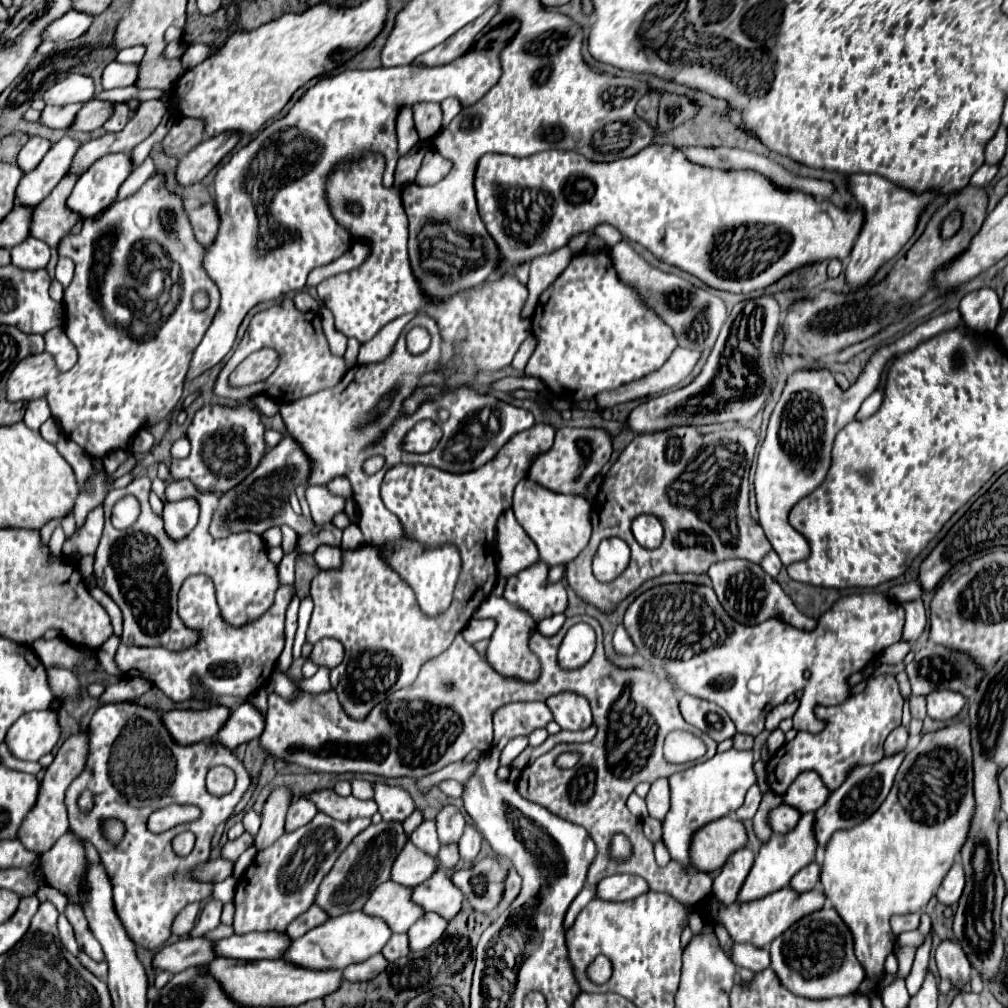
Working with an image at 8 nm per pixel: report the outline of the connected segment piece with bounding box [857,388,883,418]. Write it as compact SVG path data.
M883 388L875 390L869 398L865 398L865 402L861 404L861 408L859 408L859 412L857 412L857 418L867 418L867 416L871 416L873 412L877 412L879 406L881 406L881 402L883 402Z

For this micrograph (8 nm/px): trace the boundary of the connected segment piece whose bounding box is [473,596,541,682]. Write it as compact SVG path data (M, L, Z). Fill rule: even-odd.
M487 596L487 600L481 602L481 608L477 608L477 612L473 614L473 618L493 618L497 622L497 628L489 640L487 652L485 652L485 660L489 662L489 666L493 666L495 672L499 672L505 678L517 678L523 682L533 682L539 678L541 674L541 662L539 658L529 650L529 636L535 630L535 620L521 610L515 604L507 604L503 610L491 610L491 596Z

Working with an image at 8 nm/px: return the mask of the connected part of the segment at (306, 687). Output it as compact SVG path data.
M319 668L313 678L303 678L301 680L301 688L303 688L303 692L309 692L309 694L329 692L331 690L331 684L329 684L329 668Z

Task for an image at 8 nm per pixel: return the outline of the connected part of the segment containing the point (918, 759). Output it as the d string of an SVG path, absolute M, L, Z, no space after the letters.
M955 722L937 732L927 732L917 748L911 750L911 754L907 752L887 800L873 816L861 822L861 826L857 824L851 830L835 832L827 842L825 858L821 862L821 886L825 888L825 896L831 900L837 914L853 932L855 956L865 968L869 980L879 982L883 978L883 962L895 946L889 918L893 914L921 912L927 906L965 842L973 808L975 798L969 724Z

